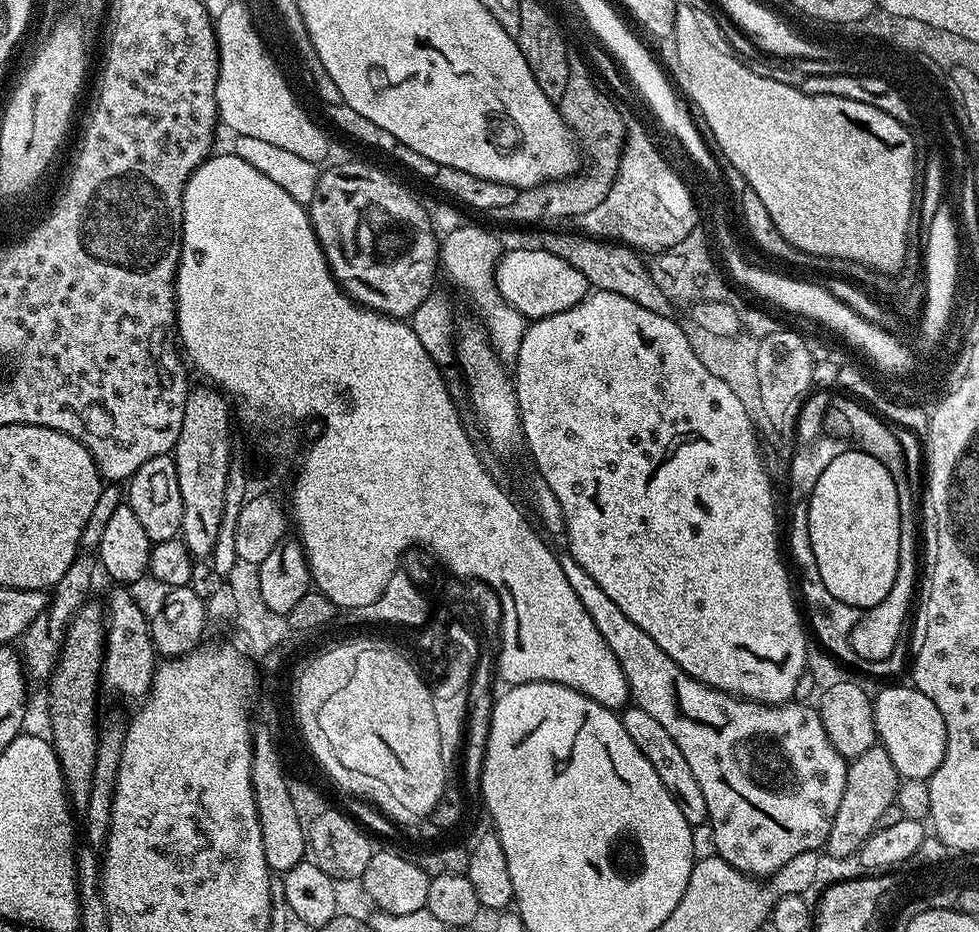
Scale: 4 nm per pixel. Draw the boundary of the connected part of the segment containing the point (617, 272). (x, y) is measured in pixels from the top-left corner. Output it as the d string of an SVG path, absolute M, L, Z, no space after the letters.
M512 230L516 232L500 232L498 239L504 252L514 250L534 250L544 248L550 254L558 254L562 262L570 262L574 270L578 270L587 278L593 289L610 294L622 294L622 298L630 298L630 302L638 302L638 306L646 306L646 310L654 310L654 314L672 316L674 306L658 290L654 283L651 267L645 257L634 248L619 242L598 240L594 236L573 232L544 232L548 230Z

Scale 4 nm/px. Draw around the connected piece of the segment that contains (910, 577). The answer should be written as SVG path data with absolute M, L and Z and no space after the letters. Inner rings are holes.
M904 540L904 568L898 566L898 574L890 594L886 594L886 598L882 602L878 602L878 606L867 609L859 617L849 635L849 646L853 648L857 661L866 660L865 662L871 665L879 662L879 660L888 659L894 654L894 648L905 639L906 627L910 622L910 613L913 611L914 597L917 592L918 544L912 540Z

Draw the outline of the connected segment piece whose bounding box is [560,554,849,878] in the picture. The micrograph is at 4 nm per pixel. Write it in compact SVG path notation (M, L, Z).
M571 554L561 555L560 565L562 574L566 574L566 582L570 582L574 594L578 594L578 602L582 602L582 606L586 606L586 614L590 614L594 626L598 626L598 634L602 634L602 638L606 638L610 650L614 650L614 658L618 658L618 662L622 666L622 674L626 674L628 691L635 707L646 710L646 714L650 714L650 718L655 718L670 733L670 738L674 738L674 742L678 742L678 750L682 750L690 770L694 770L694 778L698 778L698 786L702 786L702 798L706 798L707 823L712 824L712 844L716 847L713 848L715 855L753 878L767 878L786 865L786 862L789 862L790 858L794 858L796 854L802 854L804 851L817 851L827 841L830 826L834 822L834 814L838 814L838 802L842 802L842 790L846 790L849 765L849 761L840 756L838 750L834 750L820 721L819 711L815 707L807 708L804 704L796 704L797 702L758 704L754 700L745 700L739 696L732 696L728 692L719 692L717 688L709 688L701 680L687 676L660 649L658 642L654 642L654 638L650 638L650 634L646 634L634 622L630 622L630 618L626 618L626 614L622 614L622 610L618 610L618 606L614 606L614 602L608 597L606 590L602 590L602 586L598 586L598 582L594 582L594 578L590 578L590 574L586 574L586 570L582 570L582 566L578 566L578 562Z

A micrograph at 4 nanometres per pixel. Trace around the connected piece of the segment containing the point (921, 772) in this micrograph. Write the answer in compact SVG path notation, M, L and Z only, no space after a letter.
M915 686L884 688L872 701L879 743L905 780L929 780L946 754L946 722L938 706Z

